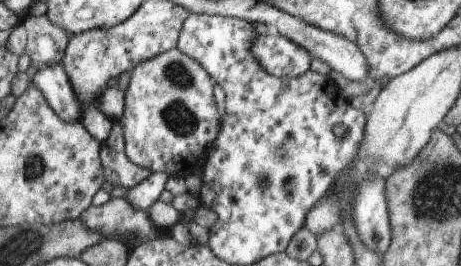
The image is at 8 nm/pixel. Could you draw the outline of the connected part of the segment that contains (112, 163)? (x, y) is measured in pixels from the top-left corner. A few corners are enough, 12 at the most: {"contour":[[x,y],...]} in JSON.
{"contour":[[118,120],[99,150],[103,180],[129,189],[150,173],[126,156]]}

